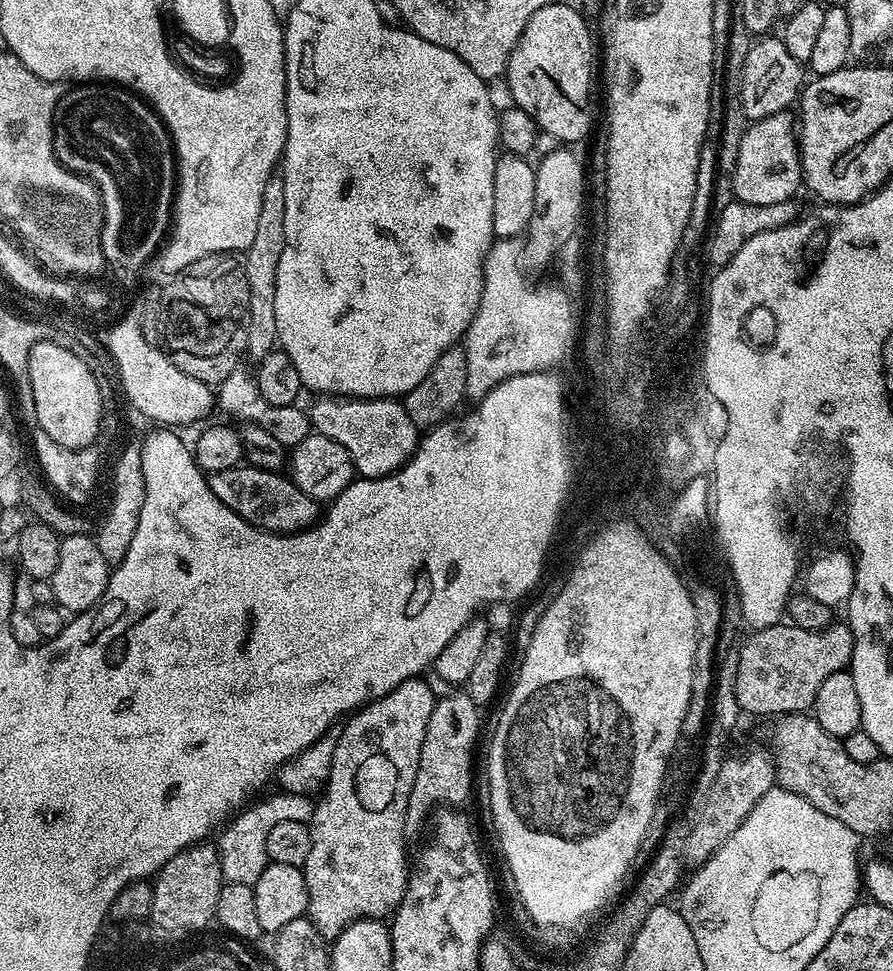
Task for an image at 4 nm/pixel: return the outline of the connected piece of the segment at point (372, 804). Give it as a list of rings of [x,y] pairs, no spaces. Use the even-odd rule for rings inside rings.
[[[417,678],[402,682],[390,694],[365,704],[363,708],[347,717],[348,725],[336,736],[336,749],[334,750],[334,762],[330,766],[330,778],[322,795],[315,801],[312,810],[310,827],[312,829],[312,841],[310,842],[310,858],[304,863],[304,877],[306,878],[306,890],[308,891],[308,919],[314,922],[314,926],[320,931],[325,941],[331,942],[339,936],[342,929],[350,926],[356,920],[378,920],[388,918],[395,913],[397,906],[402,902],[406,894],[410,864],[404,861],[404,823],[406,822],[406,806],[410,798],[410,790],[414,786],[414,774],[418,774],[418,758],[422,754],[422,742],[426,738],[426,726],[430,714],[434,710],[438,699],[437,693],[432,693],[432,688],[427,684],[427,679]]]

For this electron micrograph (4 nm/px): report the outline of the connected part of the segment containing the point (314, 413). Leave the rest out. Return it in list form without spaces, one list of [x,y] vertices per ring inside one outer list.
[[[321,395],[313,400],[316,400],[310,407],[313,429],[319,435],[334,438],[338,446],[346,446],[346,454],[350,454],[352,465],[363,479],[373,480],[397,472],[416,451],[418,429],[399,399],[362,400]]]

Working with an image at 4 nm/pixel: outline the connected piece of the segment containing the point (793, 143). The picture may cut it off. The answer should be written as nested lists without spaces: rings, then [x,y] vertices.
[[[785,110],[776,114],[770,114],[770,118],[762,118],[761,120],[753,120],[747,125],[748,129],[744,132],[744,137],[740,140],[740,145],[736,148],[736,169],[732,172],[732,193],[731,195],[737,200],[753,204],[754,206],[770,206],[774,202],[786,202],[793,199],[797,194],[796,191],[801,191],[802,188],[802,173],[800,170],[800,150],[798,147],[798,124],[794,119],[791,111]]]

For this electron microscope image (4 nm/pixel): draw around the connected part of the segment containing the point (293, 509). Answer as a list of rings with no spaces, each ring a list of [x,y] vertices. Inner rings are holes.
[[[251,466],[218,470],[208,476],[208,485],[214,498],[218,498],[218,502],[222,502],[222,506],[230,506],[230,510],[234,510],[234,514],[238,514],[243,520],[264,532],[278,532],[282,536],[288,536],[291,532],[304,532],[322,516],[321,505],[312,500],[310,494],[302,494],[302,490],[298,490],[295,482],[280,472],[271,472],[265,468]]]

